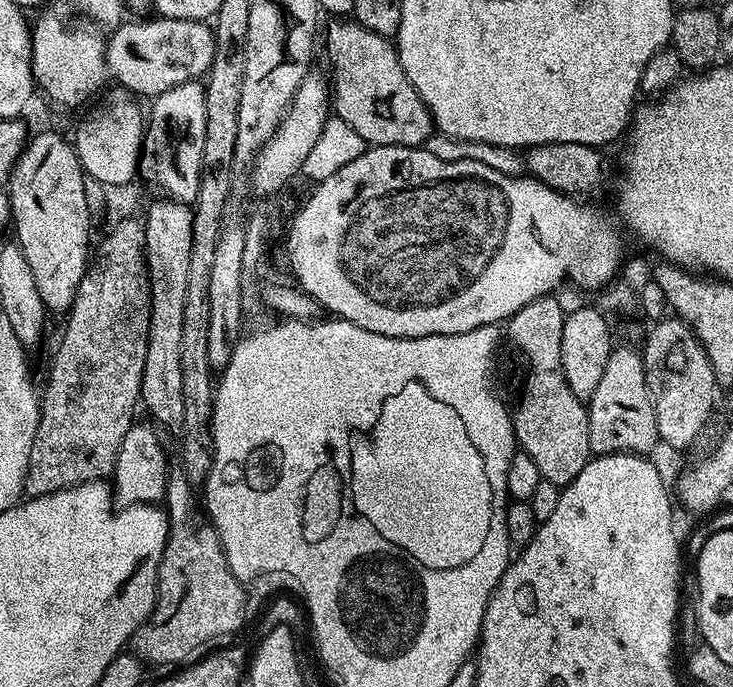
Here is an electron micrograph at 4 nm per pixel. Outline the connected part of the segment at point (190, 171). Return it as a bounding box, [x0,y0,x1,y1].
[142,80,206,205]

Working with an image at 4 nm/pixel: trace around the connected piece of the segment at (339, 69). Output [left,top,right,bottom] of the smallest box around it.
[328,18,434,148]

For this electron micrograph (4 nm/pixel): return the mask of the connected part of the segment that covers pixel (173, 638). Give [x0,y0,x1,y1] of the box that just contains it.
[130,470,245,666]

